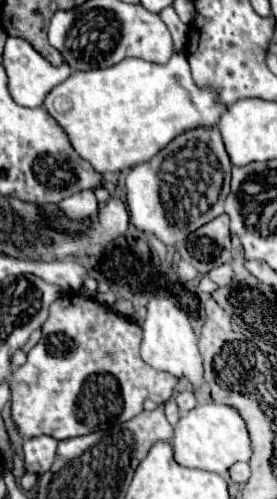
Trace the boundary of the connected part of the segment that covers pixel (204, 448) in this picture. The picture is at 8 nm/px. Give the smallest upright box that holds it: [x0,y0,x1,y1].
[174,403,252,473]

